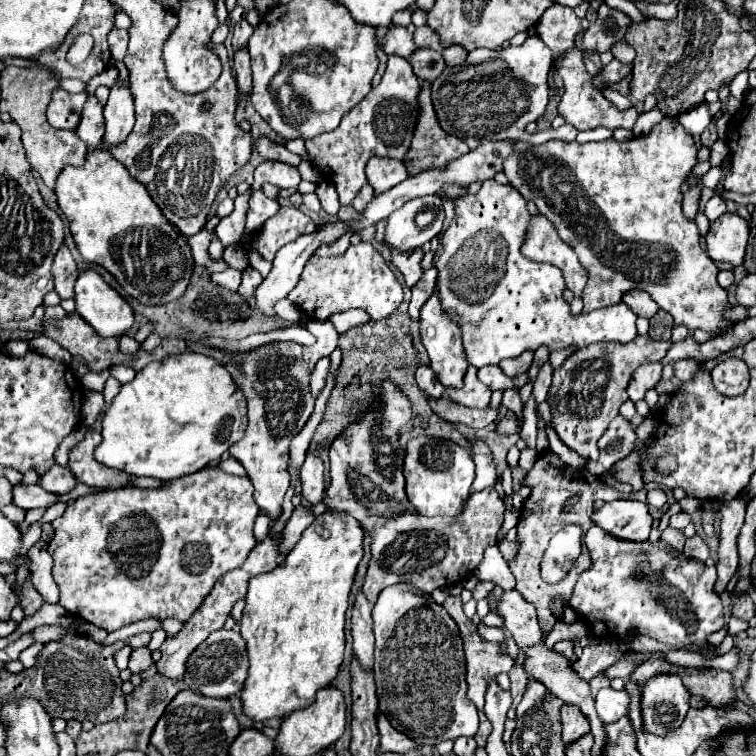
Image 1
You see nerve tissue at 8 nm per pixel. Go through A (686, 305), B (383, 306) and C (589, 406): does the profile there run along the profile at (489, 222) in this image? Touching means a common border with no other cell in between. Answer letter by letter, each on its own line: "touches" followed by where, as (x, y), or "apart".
A: touches (601, 307)
B: apart
C: touches (608, 340)

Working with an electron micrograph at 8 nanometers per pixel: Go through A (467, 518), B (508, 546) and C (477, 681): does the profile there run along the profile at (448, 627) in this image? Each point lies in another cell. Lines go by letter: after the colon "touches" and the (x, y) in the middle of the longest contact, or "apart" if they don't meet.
A: touches (398, 583)
B: apart
C: touches (465, 667)

